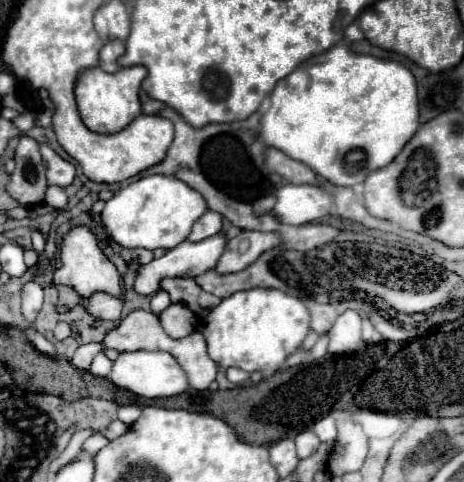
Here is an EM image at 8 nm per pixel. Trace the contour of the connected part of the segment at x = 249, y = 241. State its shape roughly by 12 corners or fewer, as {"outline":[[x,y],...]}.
{"outline":[[240,232],[216,270],[240,272],[280,246],[278,232]]}

